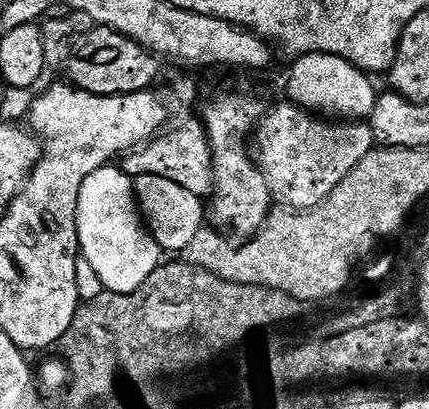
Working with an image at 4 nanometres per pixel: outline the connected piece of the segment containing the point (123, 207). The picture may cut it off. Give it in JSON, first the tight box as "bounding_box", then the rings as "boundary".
{"bounding_box":[75,166,161,294],"boundary":[[[119,166],[93,170],[81,186],[75,215],[79,231],[82,259],[93,266],[104,289],[117,294],[129,294],[153,274],[161,263],[161,249],[147,231],[135,200],[135,181]]]}

